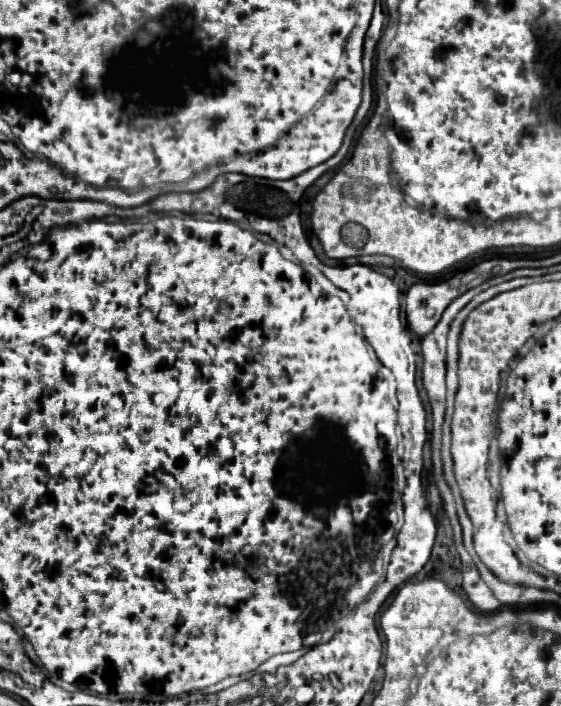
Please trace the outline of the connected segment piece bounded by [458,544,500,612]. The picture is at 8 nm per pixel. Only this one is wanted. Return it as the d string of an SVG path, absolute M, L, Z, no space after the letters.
M458 544L458 552L460 552L460 558L462 558L462 574L464 574L464 590L470 598L470 602L482 610L482 612L494 612L500 608L500 602L496 600L496 596L492 596L492 590L484 584L484 580L480 578L478 574L478 568L476 564L472 562L470 554L464 550L462 544Z

